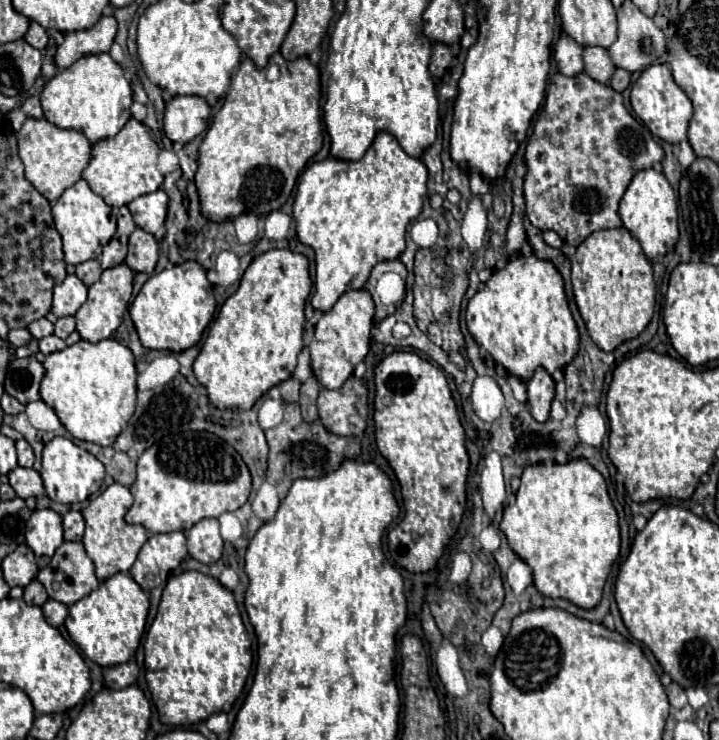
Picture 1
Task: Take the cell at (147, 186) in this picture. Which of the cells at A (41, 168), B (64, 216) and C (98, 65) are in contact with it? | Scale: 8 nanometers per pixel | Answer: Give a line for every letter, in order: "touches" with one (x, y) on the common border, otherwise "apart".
A: touches (88, 162)
B: touches (97, 194)
C: touches (112, 135)

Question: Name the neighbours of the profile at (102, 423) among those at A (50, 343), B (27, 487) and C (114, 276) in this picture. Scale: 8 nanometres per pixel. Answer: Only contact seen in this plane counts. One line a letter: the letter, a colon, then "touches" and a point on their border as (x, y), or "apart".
A: touches (56, 350)
B: apart
C: touches (97, 341)

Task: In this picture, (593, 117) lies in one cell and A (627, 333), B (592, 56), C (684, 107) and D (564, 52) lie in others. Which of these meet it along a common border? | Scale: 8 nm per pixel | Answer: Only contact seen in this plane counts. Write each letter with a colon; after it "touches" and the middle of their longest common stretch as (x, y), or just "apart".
A: touches (598, 230)
B: touches (594, 78)
C: touches (645, 126)
D: touches (570, 75)

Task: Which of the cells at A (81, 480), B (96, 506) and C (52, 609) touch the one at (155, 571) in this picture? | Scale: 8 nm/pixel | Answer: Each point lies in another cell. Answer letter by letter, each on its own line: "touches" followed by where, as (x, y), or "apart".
A: apart
B: touches (138, 552)
C: apart

